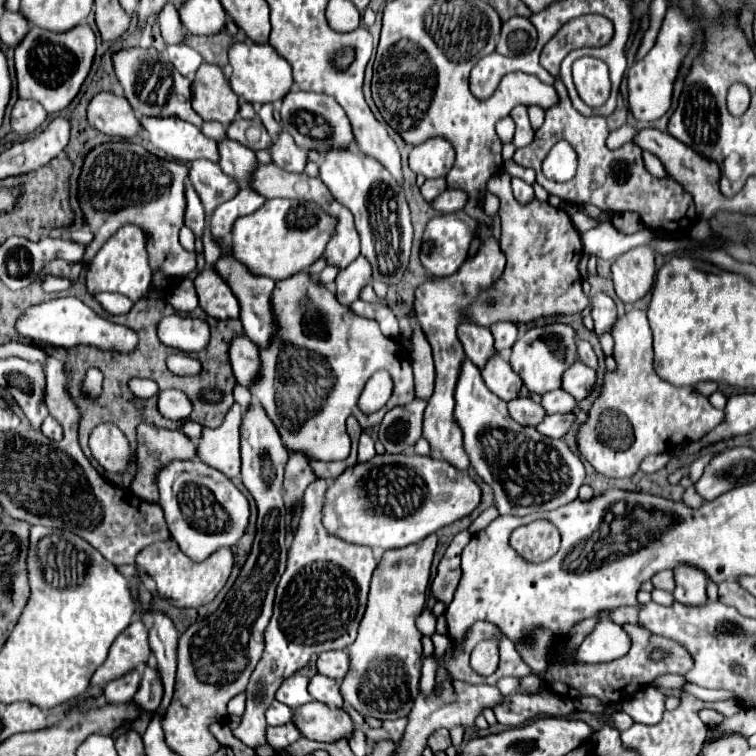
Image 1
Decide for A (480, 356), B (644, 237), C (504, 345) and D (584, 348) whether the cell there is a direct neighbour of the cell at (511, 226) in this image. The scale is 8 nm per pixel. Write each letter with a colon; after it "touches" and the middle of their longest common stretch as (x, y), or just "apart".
A: touches (479, 324)
B: touches (581, 243)
C: touches (503, 320)
D: apart

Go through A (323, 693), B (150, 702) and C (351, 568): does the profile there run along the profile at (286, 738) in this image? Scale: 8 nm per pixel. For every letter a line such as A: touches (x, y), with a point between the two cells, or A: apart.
A: apart
B: apart
C: touches (266, 735)

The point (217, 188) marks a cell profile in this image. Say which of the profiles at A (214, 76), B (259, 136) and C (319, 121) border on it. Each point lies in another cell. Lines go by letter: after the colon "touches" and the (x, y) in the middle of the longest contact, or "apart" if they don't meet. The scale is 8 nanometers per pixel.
A: apart
B: apart
C: apart

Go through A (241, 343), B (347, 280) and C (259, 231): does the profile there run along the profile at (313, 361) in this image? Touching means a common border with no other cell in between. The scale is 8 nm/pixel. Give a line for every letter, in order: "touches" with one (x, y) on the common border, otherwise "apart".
A: touches (259, 368)
B: touches (338, 299)
C: touches (290, 276)

